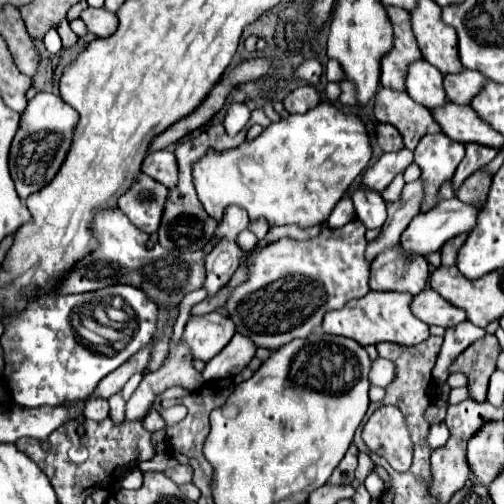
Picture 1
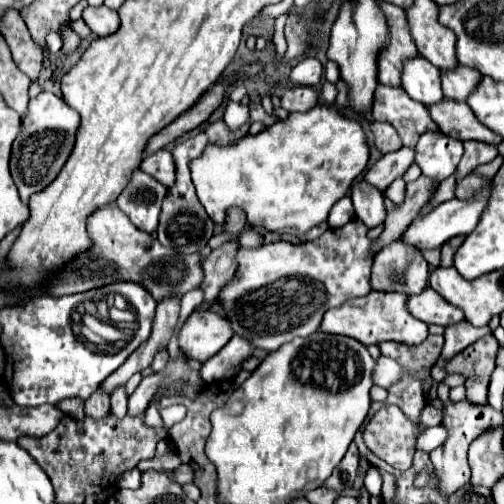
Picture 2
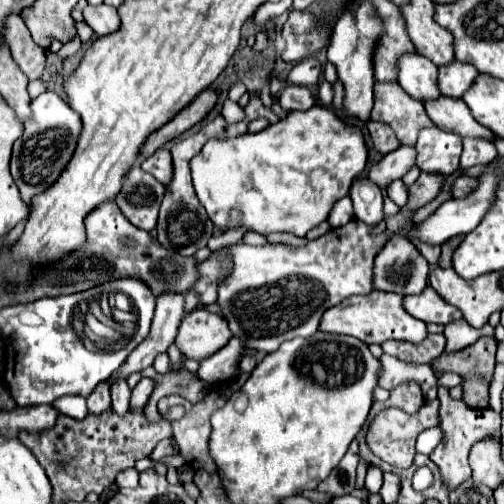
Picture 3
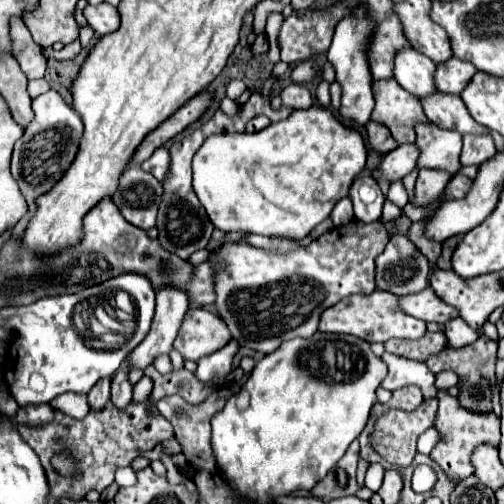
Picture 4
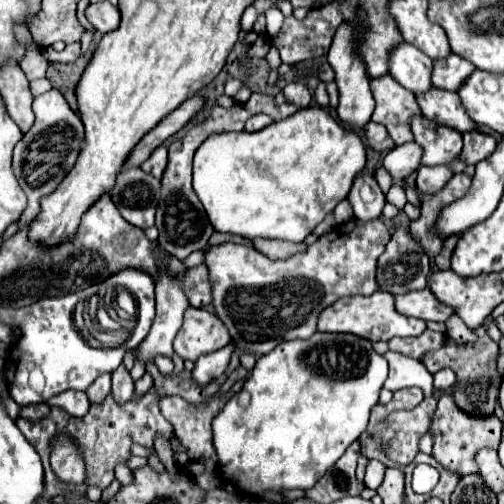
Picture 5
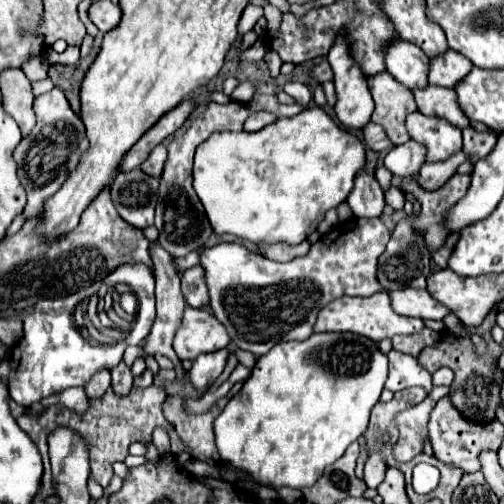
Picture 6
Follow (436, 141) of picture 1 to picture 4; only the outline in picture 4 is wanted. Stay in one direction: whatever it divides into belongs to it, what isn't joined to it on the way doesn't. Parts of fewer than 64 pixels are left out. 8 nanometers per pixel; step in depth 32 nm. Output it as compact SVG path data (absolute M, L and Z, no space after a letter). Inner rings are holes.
M418 124L416 134L416 146L420 150L418 168L440 168L450 174L458 173L462 168L462 136L458 132L442 130L436 124Z

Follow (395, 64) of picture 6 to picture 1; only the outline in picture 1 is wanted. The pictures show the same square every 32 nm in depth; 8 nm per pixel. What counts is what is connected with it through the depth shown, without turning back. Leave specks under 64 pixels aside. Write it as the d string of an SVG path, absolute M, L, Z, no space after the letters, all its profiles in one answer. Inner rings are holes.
M418 60L408 66L406 88L414 102L422 104L428 110L434 110L446 104L446 92L442 80L444 74L440 74L438 68L434 68L426 60Z

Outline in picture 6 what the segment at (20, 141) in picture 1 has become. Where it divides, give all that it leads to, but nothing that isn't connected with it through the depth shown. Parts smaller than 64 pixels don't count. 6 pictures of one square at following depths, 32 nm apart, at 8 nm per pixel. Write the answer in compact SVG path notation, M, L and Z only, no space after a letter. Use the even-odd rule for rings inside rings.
M54 88L34 100L34 112L36 112L36 126L32 132L20 140L20 144L14 150L14 160L18 166L18 178L28 194L28 204L24 208L26 220L38 216L42 212L42 204L48 196L52 196L66 176L76 168L80 154L82 154L82 140L84 148L88 148L88 138L82 120L78 114L72 112L64 92L60 88Z

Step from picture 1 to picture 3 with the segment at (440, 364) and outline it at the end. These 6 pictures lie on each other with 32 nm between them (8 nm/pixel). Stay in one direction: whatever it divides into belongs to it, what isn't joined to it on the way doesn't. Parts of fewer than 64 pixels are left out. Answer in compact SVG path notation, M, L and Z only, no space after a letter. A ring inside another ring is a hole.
M456 320L452 324L446 326L444 330L444 336L446 336L446 348L444 352L450 354L450 352L458 352L470 344L474 344L478 338L482 336L494 336L494 328L490 324L482 326L480 330L474 330L466 320Z

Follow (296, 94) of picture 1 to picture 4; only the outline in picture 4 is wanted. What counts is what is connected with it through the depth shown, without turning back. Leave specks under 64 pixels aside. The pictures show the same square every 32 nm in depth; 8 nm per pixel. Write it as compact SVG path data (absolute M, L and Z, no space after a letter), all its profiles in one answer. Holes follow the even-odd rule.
M288 84L280 92L280 98L282 98L282 106L294 108L294 110L310 108L314 104L314 98L312 98L310 90L304 84Z

